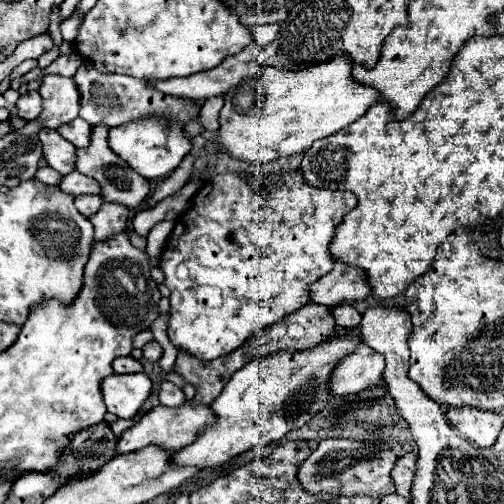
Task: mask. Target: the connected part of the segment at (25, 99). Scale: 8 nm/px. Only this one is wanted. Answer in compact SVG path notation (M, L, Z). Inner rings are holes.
M28 91L24 95L20 95L18 103L16 103L16 117L24 119L24 121L32 121L40 115L40 93L38 91Z

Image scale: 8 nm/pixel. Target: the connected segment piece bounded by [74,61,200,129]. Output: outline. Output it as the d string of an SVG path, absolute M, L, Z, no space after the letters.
M84 61L76 75L74 75L76 87L80 91L80 115L84 121L88 121L92 127L104 125L104 127L120 127L130 121L144 119L148 115L164 117L164 119L176 119L178 123L188 123L190 119L198 117L200 103L192 101L188 97L172 97L156 91L150 87L144 79L134 79L128 75L102 75L94 69L90 61Z

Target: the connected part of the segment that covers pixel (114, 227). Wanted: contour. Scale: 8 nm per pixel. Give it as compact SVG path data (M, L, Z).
M102 203L100 211L92 215L94 241L108 241L120 231L128 229L128 209L118 203Z

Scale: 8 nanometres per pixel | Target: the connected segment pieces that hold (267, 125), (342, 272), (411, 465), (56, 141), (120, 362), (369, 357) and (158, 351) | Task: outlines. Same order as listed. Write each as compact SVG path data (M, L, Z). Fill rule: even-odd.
M346 55L300 71L266 67L260 79L246 79L226 93L218 117L218 145L232 159L250 165L304 153L314 141L348 127L376 103L378 91L356 83L350 71L352 63Z
M336 263L330 273L312 283L312 287L308 289L308 299L310 303L332 309L340 303L362 301L368 293L370 289L364 271L358 271L344 263Z
M412 451L400 455L394 469L392 469L392 481L396 485L396 493L406 499L410 499L414 469L416 469L416 453L412 453Z
M40 131L40 141L44 145L46 163L56 169L60 175L68 175L76 167L76 147L68 143L58 131Z
M130 355L114 359L112 367L114 367L114 373L140 373L142 371L142 363Z
M366 345L356 347L356 351L344 355L336 365L330 383L330 395L334 397L360 393L380 383L384 373L384 357Z
M150 341L148 345L142 347L142 351L144 351L144 359L148 361L158 361L162 357L162 347L158 341Z

